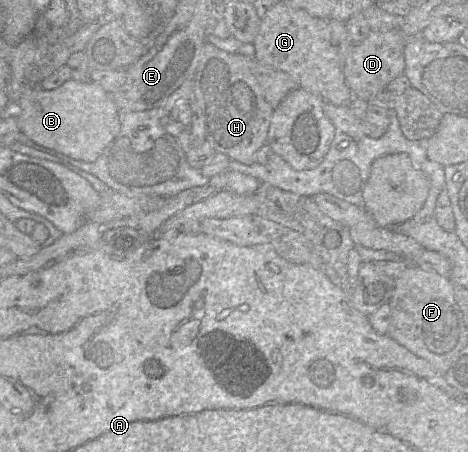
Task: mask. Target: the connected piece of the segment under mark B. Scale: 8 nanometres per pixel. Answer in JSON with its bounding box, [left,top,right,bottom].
[18,79,120,162]

